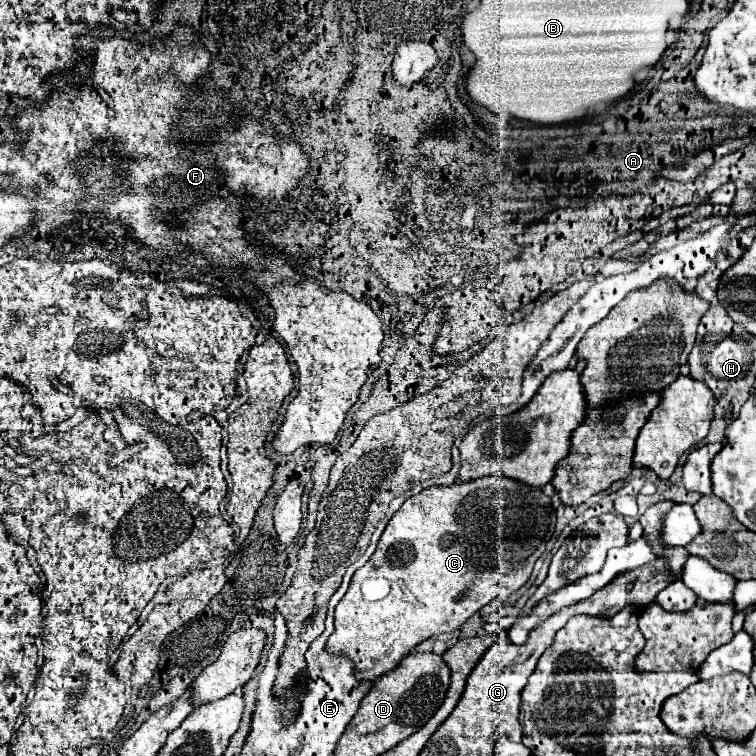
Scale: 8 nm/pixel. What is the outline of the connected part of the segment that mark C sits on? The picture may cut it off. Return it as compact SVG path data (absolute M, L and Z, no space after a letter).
M492 476L492 478L478 478L472 482L462 482L462 484L452 484L452 486L432 486L422 490L416 496L410 496L400 510L390 518L388 526L384 528L376 552L372 554L372 558L352 576L350 588L344 594L344 598L338 602L334 618L336 618L336 630L330 634L328 638L328 654L332 656L346 656L352 664L354 664L354 674L358 678L358 682L374 682L376 678L380 678L382 674L392 672L404 656L408 656L420 642L438 636L442 632L452 632L456 628L460 628L472 614L476 614L482 606L486 606L488 602L492 602L494 598L500 598L502 602L506 602L514 592L518 592L526 580L532 574L532 566L534 562L544 554L546 550L546 542L548 538L554 534L554 524L556 524L556 510L552 508L552 502L548 496L544 496L544 492L540 488L530 488L524 486L516 480L504 478L504 476Z

